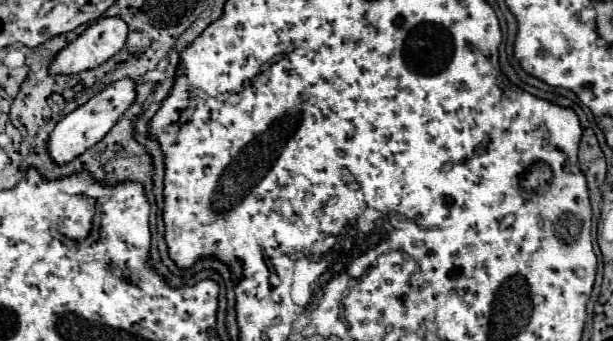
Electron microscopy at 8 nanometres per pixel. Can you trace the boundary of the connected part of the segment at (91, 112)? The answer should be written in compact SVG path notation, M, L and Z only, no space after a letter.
M121 78L119 82L109 84L105 90L101 90L97 96L93 96L89 102L85 102L83 106L79 106L75 112L67 114L51 132L49 136L49 154L57 164L65 164L71 162L73 158L77 158L79 154L83 154L87 148L95 146L113 126L115 122L125 114L125 110L135 102L135 86L137 80L131 78Z

